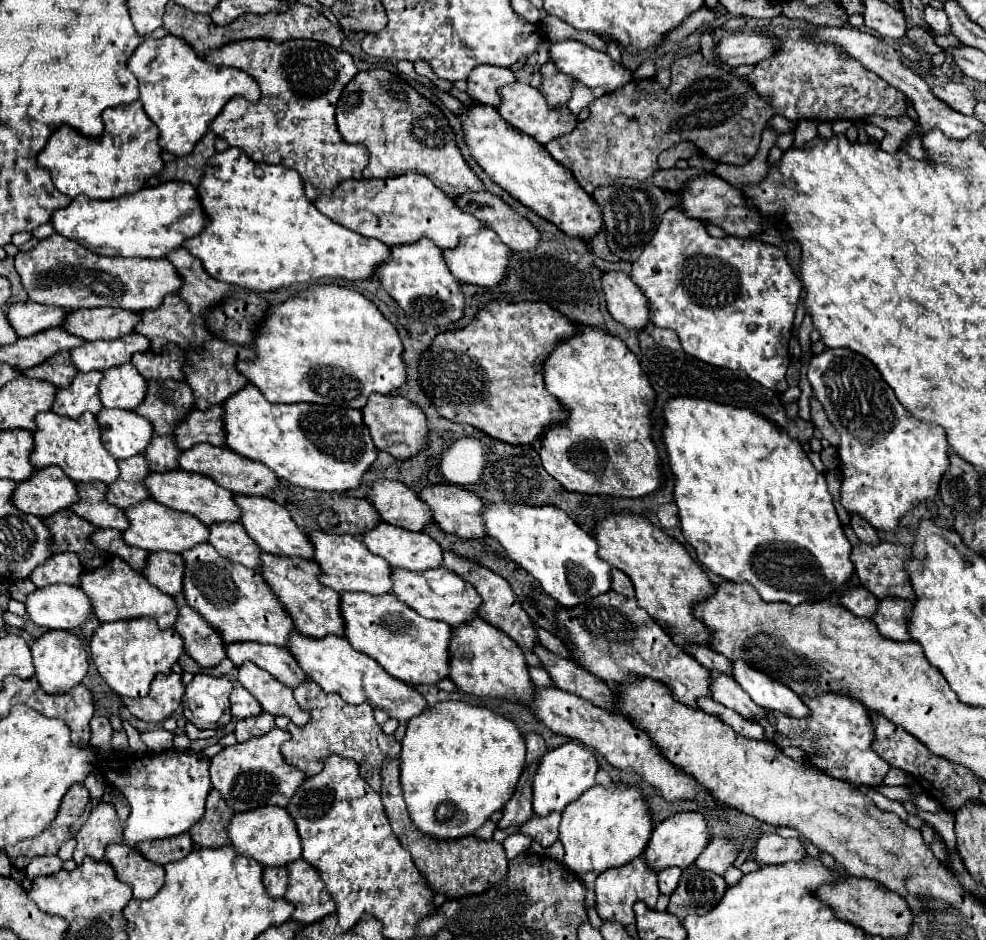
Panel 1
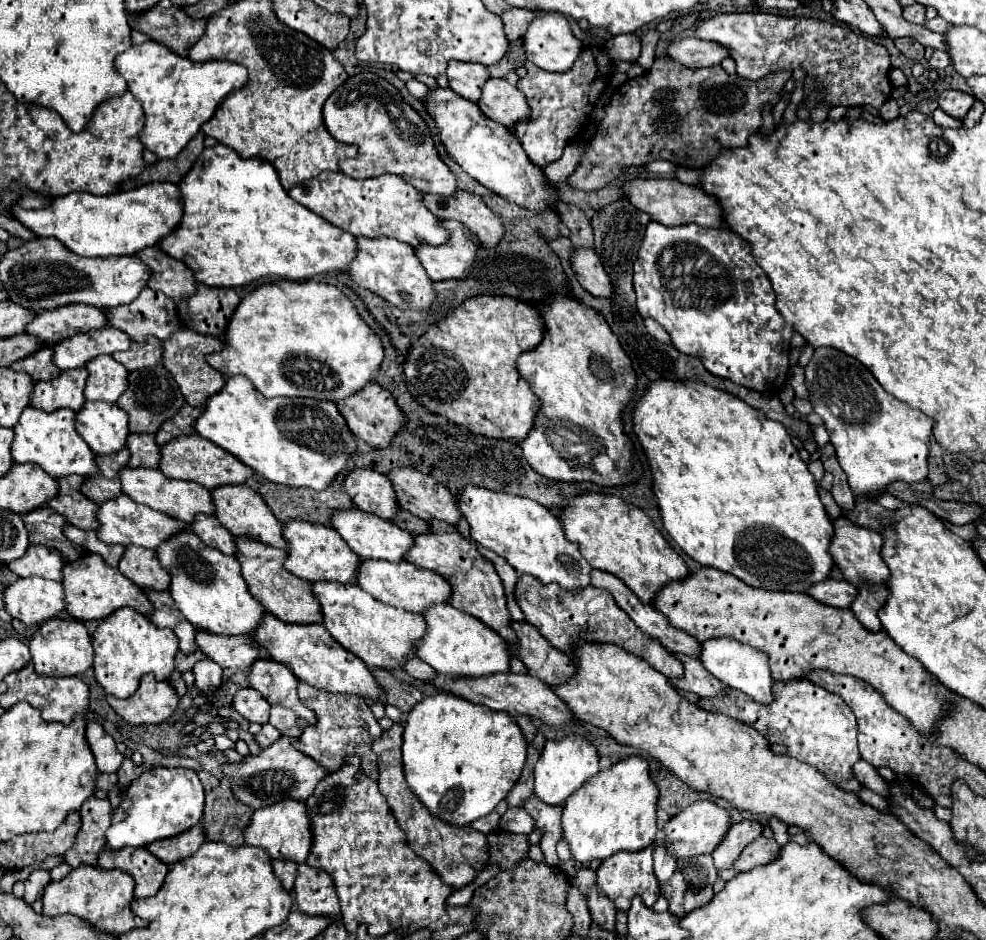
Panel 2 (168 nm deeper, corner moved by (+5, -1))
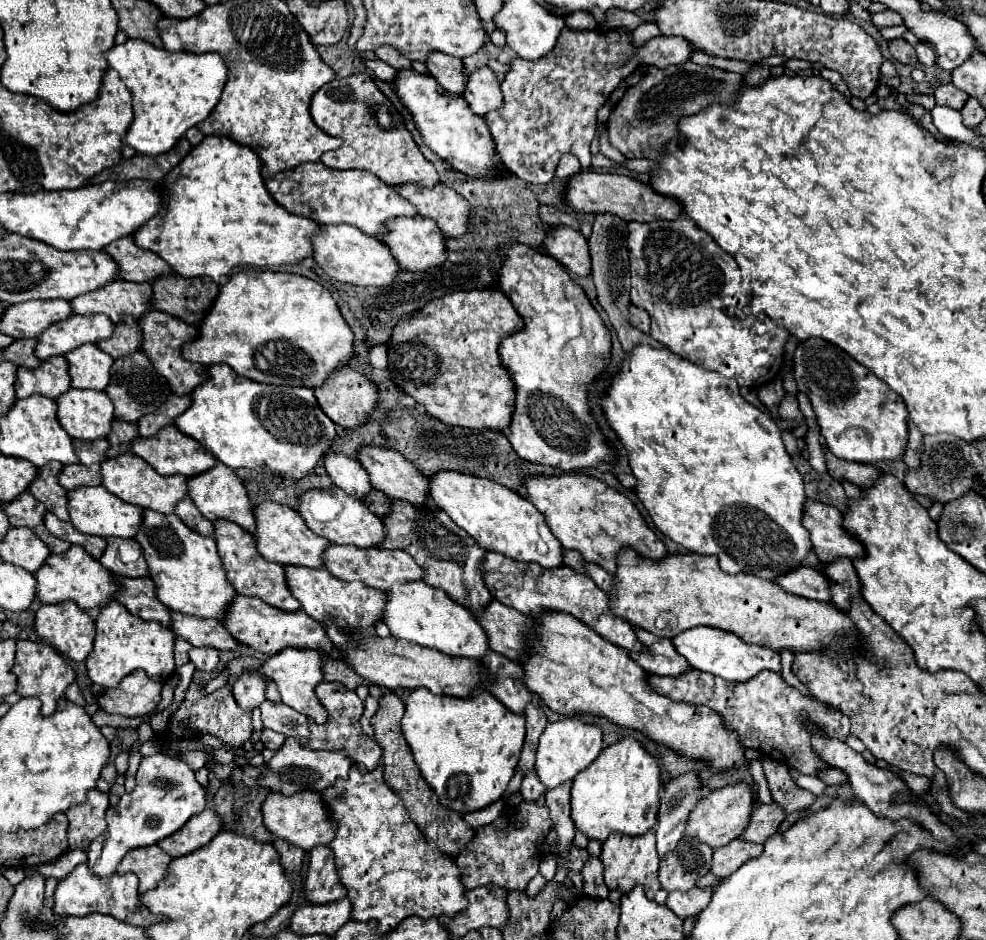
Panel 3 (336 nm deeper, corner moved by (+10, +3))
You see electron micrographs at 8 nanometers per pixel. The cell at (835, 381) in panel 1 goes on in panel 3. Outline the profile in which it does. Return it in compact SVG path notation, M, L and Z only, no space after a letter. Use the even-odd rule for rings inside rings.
M820 337L800 341L794 353L794 379L798 391L808 395L820 433L838 459L858 463L902 459L908 441L908 411L902 397L846 351Z

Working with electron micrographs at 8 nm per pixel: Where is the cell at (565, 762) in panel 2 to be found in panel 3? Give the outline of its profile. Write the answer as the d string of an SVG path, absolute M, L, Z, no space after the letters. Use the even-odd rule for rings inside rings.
M570 717L564 721L548 723L540 737L540 745L536 751L536 773L546 789L554 789L560 783L574 779L582 769L586 769L602 751L602 727L594 723L586 723L578 717Z

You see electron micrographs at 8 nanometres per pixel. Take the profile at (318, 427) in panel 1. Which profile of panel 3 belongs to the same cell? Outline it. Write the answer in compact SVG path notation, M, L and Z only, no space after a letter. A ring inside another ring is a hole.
M212 365L206 367L208 379L192 391L192 407L176 419L176 427L190 435L192 439L200 439L200 445L208 449L220 463L230 469L256 469L260 473L272 473L280 477L302 479L312 473L316 463L324 457L324 453L332 447L336 439L336 425L330 417L318 407L314 391L308 387L284 387L284 385L264 385L240 377L228 365Z

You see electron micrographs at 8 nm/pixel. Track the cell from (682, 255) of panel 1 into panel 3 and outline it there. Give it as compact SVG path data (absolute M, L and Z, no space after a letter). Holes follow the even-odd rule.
M678 217L674 221L652 221L628 225L628 259L630 259L630 301L650 315L650 337L666 345L670 351L704 365L708 371L732 377L740 387L756 389L774 379L782 365L788 331L758 311L752 303L760 283L740 275L732 255L716 247L692 219Z

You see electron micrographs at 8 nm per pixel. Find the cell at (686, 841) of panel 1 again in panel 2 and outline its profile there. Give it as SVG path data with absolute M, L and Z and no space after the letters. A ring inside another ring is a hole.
M695 801L693 805L685 807L681 813L671 817L669 823L661 831L663 831L665 847L669 847L669 853L675 859L687 859L687 857L695 857L701 853L711 853L721 843L729 827L731 827L729 813L723 807L711 801Z

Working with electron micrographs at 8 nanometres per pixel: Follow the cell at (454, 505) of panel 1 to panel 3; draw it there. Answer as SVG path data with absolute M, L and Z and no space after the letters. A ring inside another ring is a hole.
M364 445L356 459L370 475L372 487L386 493L390 499L404 499L412 505L422 505L426 501L428 479L420 475L398 451Z

